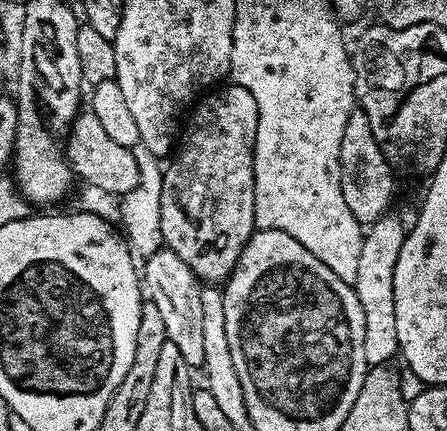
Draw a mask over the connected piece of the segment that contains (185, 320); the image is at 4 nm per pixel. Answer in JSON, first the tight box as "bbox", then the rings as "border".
{"bbox":[141,246,205,369],"border":[[[166,246],[159,248],[145,260],[141,268],[141,280],[145,285],[146,295],[157,306],[161,318],[165,322],[167,339],[181,350],[181,358],[185,358],[188,369],[202,369],[205,358],[204,327],[201,311],[201,281],[194,272],[173,254]]]}

